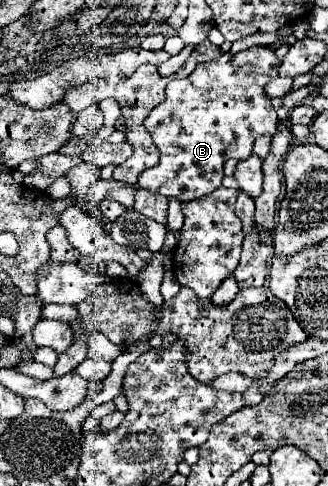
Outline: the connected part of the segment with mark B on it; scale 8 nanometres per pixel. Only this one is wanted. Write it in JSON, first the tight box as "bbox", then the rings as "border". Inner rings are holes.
{"bbox":[137,45,281,201],"border":[[[253,45],[239,53],[221,53],[219,59],[197,65],[191,75],[173,79],[165,89],[165,99],[149,113],[147,121],[143,123],[161,153],[161,161],[139,175],[137,185],[151,193],[175,197],[179,201],[191,201],[221,187],[221,179],[225,177],[225,161],[231,157],[247,159],[253,153],[255,139],[261,135],[273,135],[277,129],[277,113],[269,95],[265,95],[265,85],[277,77],[279,63],[281,61],[271,47]]]}

